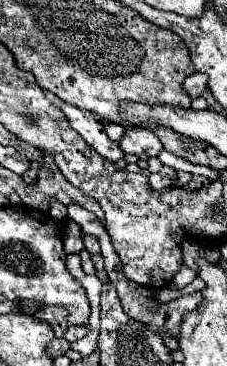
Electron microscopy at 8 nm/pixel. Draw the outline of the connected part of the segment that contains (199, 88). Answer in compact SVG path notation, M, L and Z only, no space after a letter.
M201 72L191 74L191 76L185 80L185 88L187 88L187 92L189 92L191 98L199 98L199 96L205 92L205 88L207 88L207 76L201 74Z

